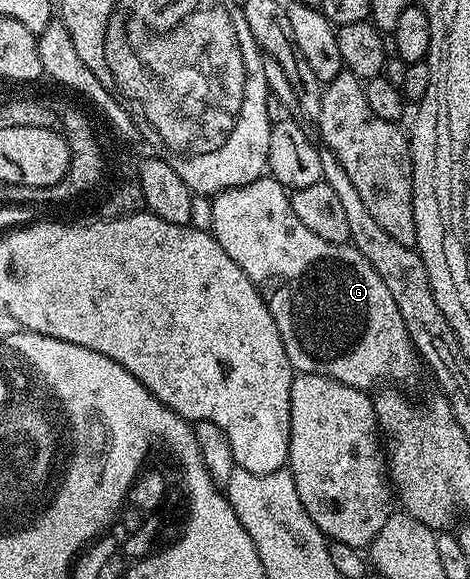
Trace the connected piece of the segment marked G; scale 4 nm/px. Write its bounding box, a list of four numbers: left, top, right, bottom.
[210,176,422,392]

